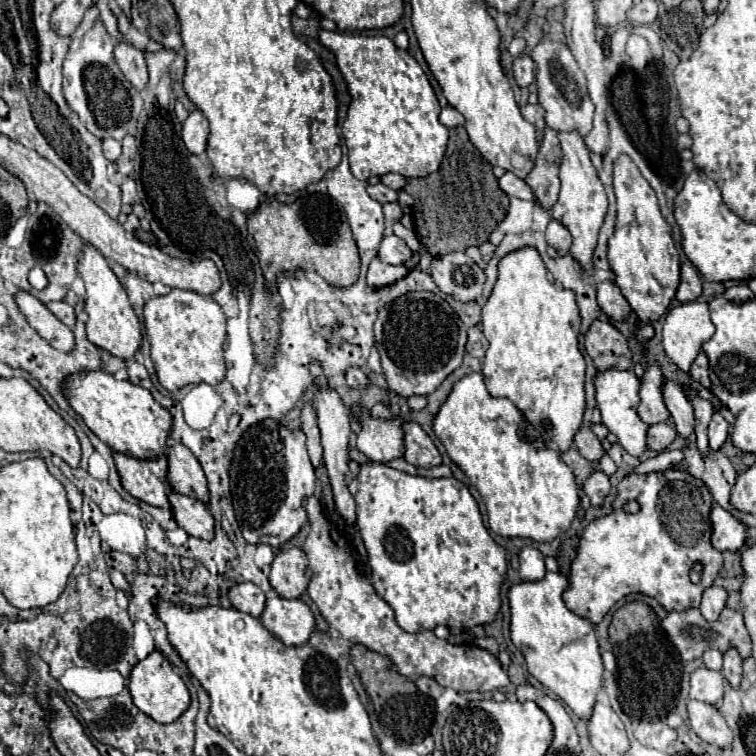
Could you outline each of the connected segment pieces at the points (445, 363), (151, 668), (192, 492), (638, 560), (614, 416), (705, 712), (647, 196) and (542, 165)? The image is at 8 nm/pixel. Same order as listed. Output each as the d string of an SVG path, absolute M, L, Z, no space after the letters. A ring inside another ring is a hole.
M412 291L402 299L388 303L378 315L374 335L390 391L398 393L400 397L428 395L436 391L440 383L460 367L464 357L466 331L468 327L440 295Z
M158 649L134 665L130 673L130 693L132 693L134 705L158 723L176 721L190 705L190 691L186 683L182 681L180 675L174 673L170 661Z
M180 443L168 447L168 467L170 467L170 485L176 493L194 497L202 503L210 501L208 481L202 465L192 455L192 451Z
M668 469L646 475L626 475L618 485L612 515L592 521L580 539L578 555L570 571L570 589L564 593L566 605L594 625L600 623L620 597L630 593L650 595L668 611L700 607L704 589L712 585L722 569L722 553L710 543L710 509L712 495L708 487L688 471ZM628 501L638 501L640 511L626 513L624 505ZM696 561L704 565L700 583L688 579Z
M604 371L604 373L598 373L596 377L596 401L602 413L602 423L618 437L618 443L634 457L640 457L646 453L648 449L646 431L650 427L636 413L636 407L640 403L638 383L640 381L632 371Z
M688 701L688 717L696 735L716 747L732 747L732 731L716 707Z
M620 155L614 161L612 185L616 195L616 227L608 239L608 263L616 273L616 285L638 319L656 321L670 309L680 283L680 253L672 239L672 225L664 219L654 189L628 155Z
M546 127L544 139L540 143L540 151L536 155L534 169L526 177L526 181L530 183L534 191L534 197L546 209L550 209L554 205L554 199L558 199L560 163L562 163L562 151L560 151L560 141L558 141L558 131Z

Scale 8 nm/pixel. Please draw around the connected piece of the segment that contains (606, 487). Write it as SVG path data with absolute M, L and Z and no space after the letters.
M592 471L592 475L586 479L584 483L584 493L590 497L590 503L592 507L602 507L604 503L604 497L608 495L610 491L610 479L606 473L602 471Z

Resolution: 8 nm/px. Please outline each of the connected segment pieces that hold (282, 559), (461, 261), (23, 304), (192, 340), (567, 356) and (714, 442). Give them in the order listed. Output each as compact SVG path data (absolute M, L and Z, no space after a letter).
M292 547L280 551L272 561L270 571L270 585L280 593L280 597L296 599L308 587L308 559L302 549Z
M448 253L434 257L430 265L430 275L442 293L456 301L474 301L482 295L482 285L486 281L484 271L466 253Z
M26 291L16 293L16 303L28 323L46 339L52 347L60 351L72 351L74 349L74 333L70 327L66 327L44 303L40 303L36 297L32 297Z
M172 289L166 295L152 297L144 305L146 335L150 341L150 355L158 373L158 381L168 391L178 391L184 385L208 383L218 385L226 377L224 341L226 341L226 315L212 299L196 291Z
M520 247L500 259L496 285L486 305L482 307L480 329L490 343L482 363L482 373L490 395L508 397L524 413L524 417L544 433L544 439L548 443L554 443L564 453L570 449L574 433L582 425L586 407L586 361L578 349L580 311L576 305L576 293L570 289L554 287L554 283L548 281L546 273L548 271L542 263L542 257L534 247Z
M716 411L712 415L712 421L710 421L710 427L708 427L708 441L710 441L710 449L712 451L718 451L724 441L728 439L730 435L730 423Z

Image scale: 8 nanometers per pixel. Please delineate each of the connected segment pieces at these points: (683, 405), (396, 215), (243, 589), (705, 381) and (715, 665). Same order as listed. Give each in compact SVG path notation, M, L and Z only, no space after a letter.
M666 381L664 387L664 401L666 407L676 423L676 431L682 439L688 439L694 433L694 409L686 395L682 395L682 389L674 381Z
M386 203L384 205L384 215L386 215L386 221L390 223L396 223L402 219L402 209L398 203Z
M254 583L234 585L228 591L228 599L230 599L232 607L236 607L238 611L248 613L248 615L252 615L256 619L262 615L264 605L266 605L266 593L260 587L256 587Z
M700 353L696 357L696 361L692 363L692 377L706 389L710 389L710 379L708 379L708 357L704 353Z
M714 649L706 651L704 657L702 657L702 661L704 661L704 665L708 669L714 669L714 671L720 671L722 669L722 653L720 651L714 651Z

